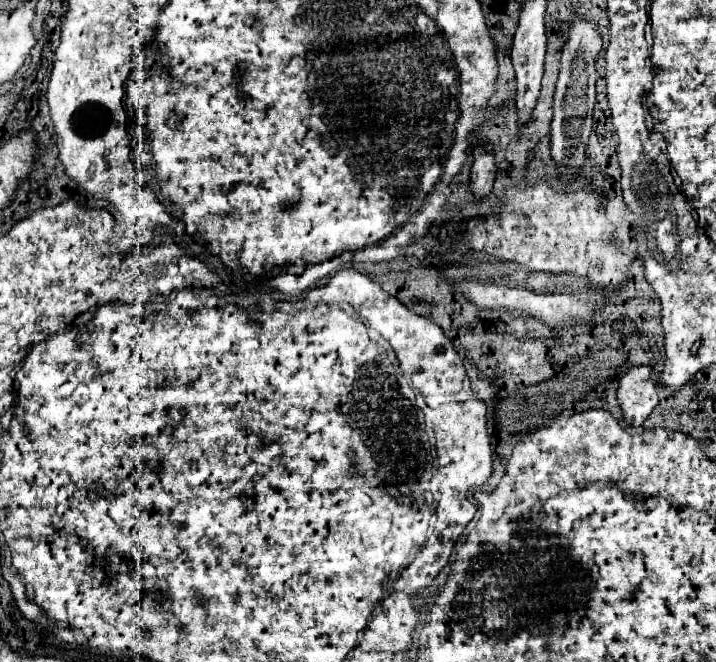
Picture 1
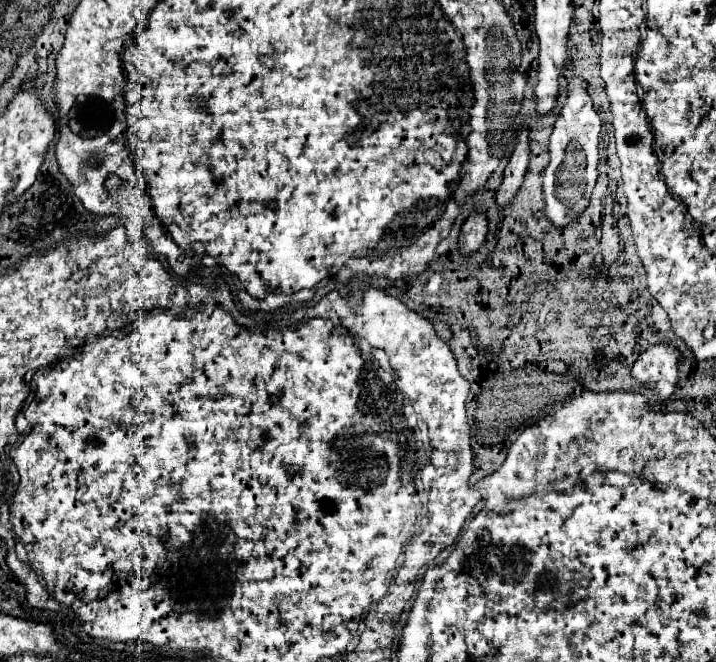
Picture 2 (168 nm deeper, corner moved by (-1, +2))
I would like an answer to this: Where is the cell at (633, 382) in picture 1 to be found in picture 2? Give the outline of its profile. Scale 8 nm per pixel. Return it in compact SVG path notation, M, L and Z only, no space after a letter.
M671 344L651 346L645 352L641 352L637 362L633 364L633 378L641 382L659 380L655 382L655 386L649 384L649 388L657 392L661 400L667 400L677 388L679 360L681 360L679 348Z

